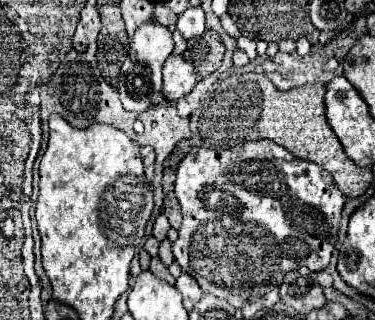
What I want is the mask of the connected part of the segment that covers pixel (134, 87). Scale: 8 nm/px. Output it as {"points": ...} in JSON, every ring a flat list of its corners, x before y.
{"points":[[149,20,135,30,135,34,131,38,129,54,119,72,119,84,117,84,121,102,127,110,143,112,153,104,151,96,161,90,161,68,171,52,173,52,173,38,171,38,171,32,167,26,161,26,159,22]]}

